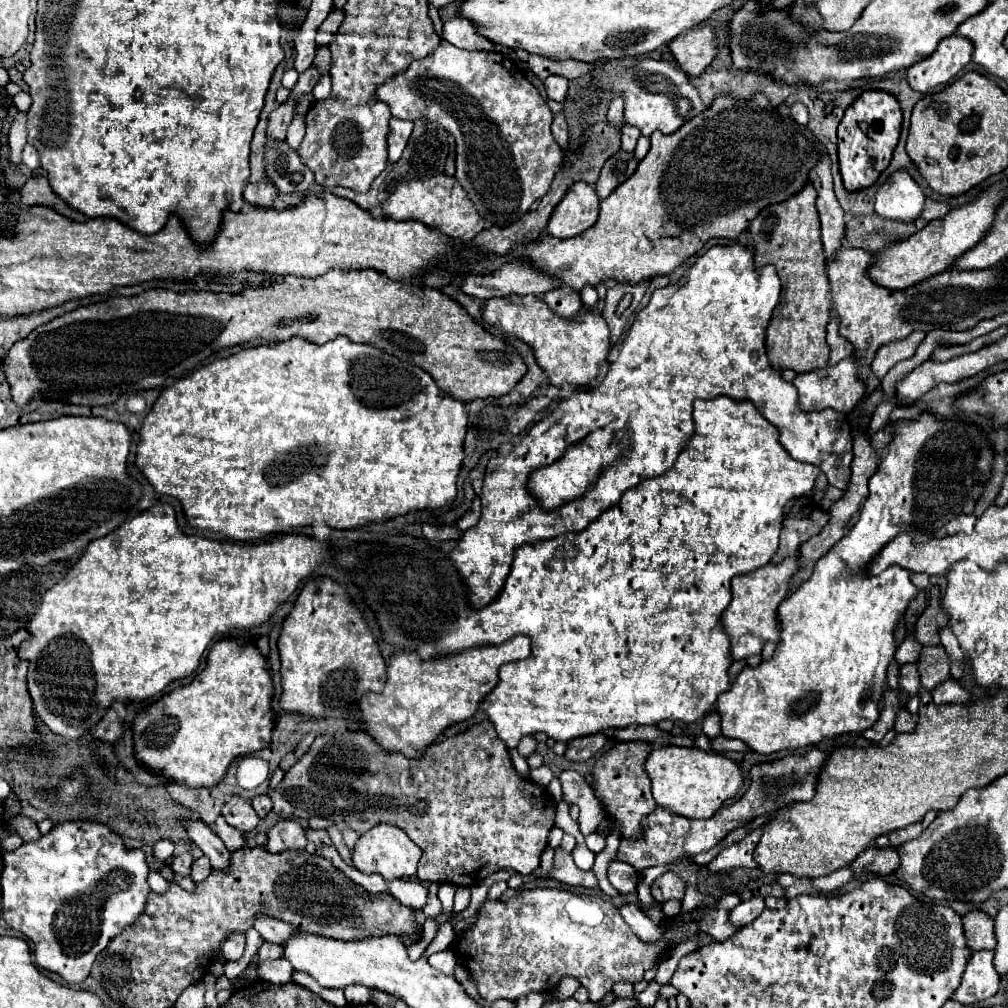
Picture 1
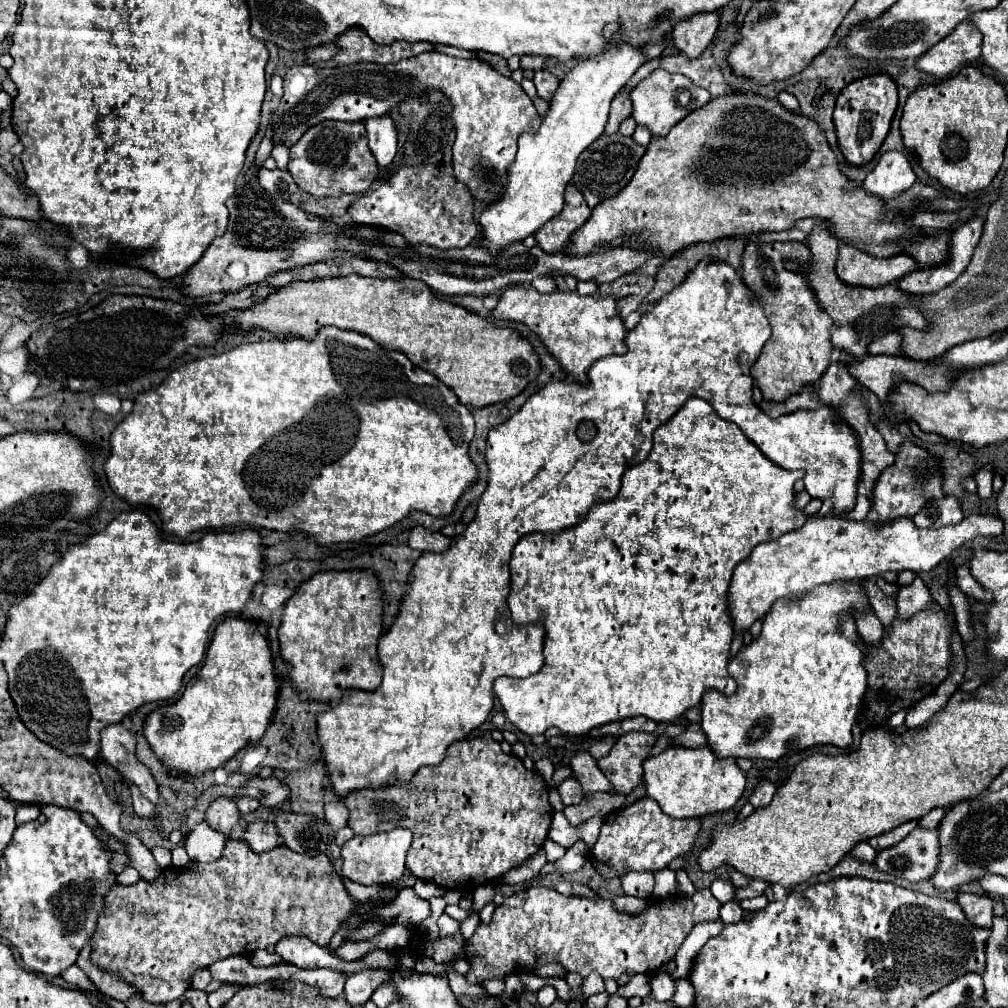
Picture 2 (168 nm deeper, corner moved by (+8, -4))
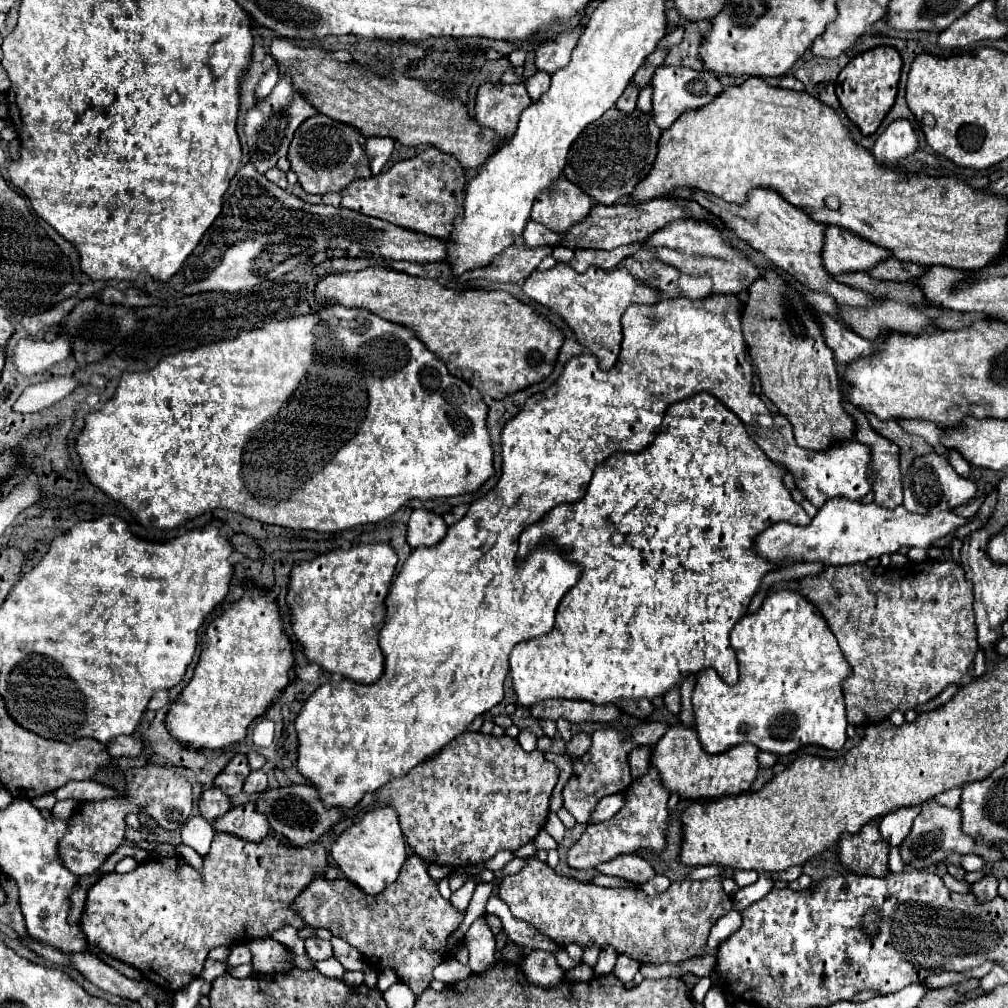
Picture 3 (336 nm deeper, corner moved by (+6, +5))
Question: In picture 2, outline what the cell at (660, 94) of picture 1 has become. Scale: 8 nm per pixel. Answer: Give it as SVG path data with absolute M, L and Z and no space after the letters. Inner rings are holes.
M662 68L654 70L648 78L644 78L630 94L632 102L632 118L638 126L646 126L654 136L666 136L672 126L676 126L684 116L704 106L710 100L710 94L704 88L694 88L692 80L682 74L670 74Z

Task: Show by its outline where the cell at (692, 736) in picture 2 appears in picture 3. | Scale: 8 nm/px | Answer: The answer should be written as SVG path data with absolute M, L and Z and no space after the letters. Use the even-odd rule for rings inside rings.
M652 721L652 723L638 723L638 725L626 727L622 731L612 729L612 727L594 731L592 745L586 751L586 755L572 761L574 773L562 789L564 809L568 809L578 823L588 823L590 815L594 813L594 809L602 797L620 793L620 791L630 787L630 783L632 783L630 763L628 763L630 751L634 747L642 747L642 745L656 745L658 739L666 733L666 729L668 729L668 723Z

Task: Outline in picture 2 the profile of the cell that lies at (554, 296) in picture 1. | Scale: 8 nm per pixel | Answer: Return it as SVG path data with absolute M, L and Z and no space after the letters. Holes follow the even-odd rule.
M536 278L532 282L532 288L542 292L542 294L546 294L546 292L554 292L556 290L556 282L552 278Z

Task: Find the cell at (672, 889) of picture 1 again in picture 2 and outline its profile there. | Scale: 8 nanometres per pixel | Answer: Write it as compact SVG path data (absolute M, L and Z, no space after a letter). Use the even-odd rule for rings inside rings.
M628 872L622 876L624 894L636 898L650 898L654 890L654 874L652 872Z

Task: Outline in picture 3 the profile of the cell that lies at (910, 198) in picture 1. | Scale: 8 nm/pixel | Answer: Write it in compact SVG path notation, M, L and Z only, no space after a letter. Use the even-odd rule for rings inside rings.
M896 119L892 121L886 131L876 139L876 145L872 149L878 163L890 163L898 161L910 153L914 153L918 147L918 137L908 119Z

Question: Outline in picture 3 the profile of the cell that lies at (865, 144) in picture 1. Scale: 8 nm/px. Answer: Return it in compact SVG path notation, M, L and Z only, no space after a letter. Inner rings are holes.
M874 47L868 49L860 55L856 55L838 75L836 81L836 95L840 99L840 105L844 113L860 127L862 135L872 135L890 107L894 105L896 91L898 91L898 81L900 81L900 71L902 71L902 57L894 47Z

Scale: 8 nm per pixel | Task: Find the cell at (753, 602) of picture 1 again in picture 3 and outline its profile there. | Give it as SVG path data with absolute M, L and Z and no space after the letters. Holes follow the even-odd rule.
M834 497L826 501L810 525L792 525L792 523L774 523L756 539L756 551L778 563L780 567L796 561L820 561L826 565L850 565L866 563L872 557L882 557L906 547L922 547L938 543L946 535L954 533L968 519L946 511L936 515L920 515L906 511L902 505L896 509L884 509L876 503L850 501L846 497Z

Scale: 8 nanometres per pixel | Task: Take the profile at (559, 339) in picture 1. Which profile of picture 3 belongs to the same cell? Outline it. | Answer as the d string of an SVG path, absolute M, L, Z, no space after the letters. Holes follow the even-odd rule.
M558 263L548 271L532 271L522 289L532 301L546 305L554 313L558 313L574 329L578 343L598 357L602 369L610 369L618 359L622 343L620 317L624 315L628 305L652 305L660 299L660 293L654 287L636 281L632 273L622 267L610 271L590 267L586 273L576 273L570 265Z

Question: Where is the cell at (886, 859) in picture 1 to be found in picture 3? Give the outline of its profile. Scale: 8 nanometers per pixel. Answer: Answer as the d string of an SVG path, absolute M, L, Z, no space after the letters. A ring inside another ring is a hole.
M934 799L924 801L924 803L922 803L922 811L920 811L920 815L916 817L910 835L908 835L906 841L900 845L902 859L904 859L906 865L912 867L912 869L928 869L928 867L932 867L932 865L944 861L944 859L950 855L950 851L952 851L952 853L960 853L960 855L976 853L976 855L980 855L980 857L986 859L986 861L1000 861L1000 859L1006 859L1004 853L1000 851L1000 847L984 845L982 839L972 839L970 835L962 833L960 825L962 825L960 809L948 809L948 807L940 805L940 803L936 803Z

